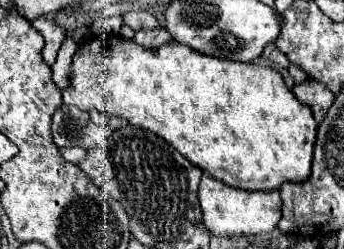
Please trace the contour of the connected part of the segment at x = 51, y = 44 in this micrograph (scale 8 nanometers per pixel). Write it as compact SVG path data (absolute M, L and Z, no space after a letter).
M42 16L36 18L36 20L32 22L32 26L36 26L36 28L42 32L42 36L46 38L46 46L44 46L42 58L44 58L44 62L46 62L48 66L52 66L52 64L56 62L56 54L58 54L58 50L60 50L60 44L62 44L66 32L60 30L56 24L44 20Z

